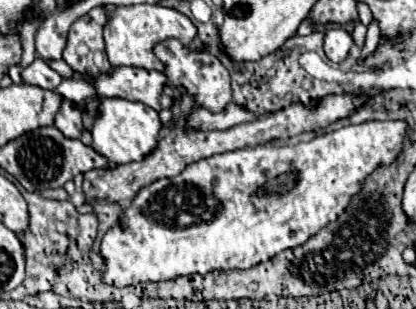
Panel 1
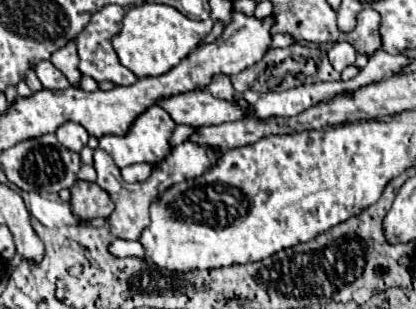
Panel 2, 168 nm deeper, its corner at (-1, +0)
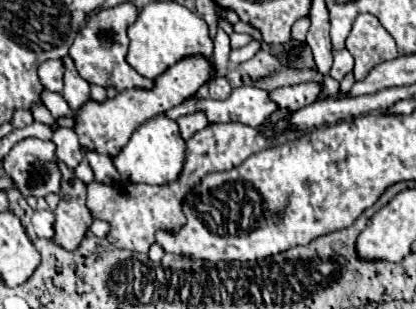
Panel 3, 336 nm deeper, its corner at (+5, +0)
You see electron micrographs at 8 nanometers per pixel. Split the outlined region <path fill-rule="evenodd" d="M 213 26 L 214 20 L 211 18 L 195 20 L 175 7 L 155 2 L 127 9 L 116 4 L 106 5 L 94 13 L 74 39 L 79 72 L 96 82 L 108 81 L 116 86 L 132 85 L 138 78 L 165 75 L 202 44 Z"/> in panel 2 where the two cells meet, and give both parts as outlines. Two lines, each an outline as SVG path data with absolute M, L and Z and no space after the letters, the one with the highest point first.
M146 2L125 9L121 30L114 34L112 45L119 63L137 78L159 77L179 65L191 51L202 44L214 26L213 19L195 20L186 17L175 7Z
M106 5L94 13L87 26L74 39L79 56L78 68L81 74L92 77L96 82L108 81L116 86L132 85L137 82L136 75L119 63L119 58L112 45L114 34L121 30L124 12L125 9L119 5Z

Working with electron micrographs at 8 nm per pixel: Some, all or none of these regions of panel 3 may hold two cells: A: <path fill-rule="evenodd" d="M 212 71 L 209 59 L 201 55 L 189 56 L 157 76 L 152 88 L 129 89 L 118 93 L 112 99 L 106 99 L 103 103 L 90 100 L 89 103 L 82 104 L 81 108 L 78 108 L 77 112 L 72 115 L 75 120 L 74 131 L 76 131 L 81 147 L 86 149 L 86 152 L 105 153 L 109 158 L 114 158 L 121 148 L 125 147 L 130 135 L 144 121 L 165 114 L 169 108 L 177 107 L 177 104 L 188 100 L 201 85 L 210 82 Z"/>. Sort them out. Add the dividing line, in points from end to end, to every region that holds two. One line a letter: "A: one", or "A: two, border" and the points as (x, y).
A: one

